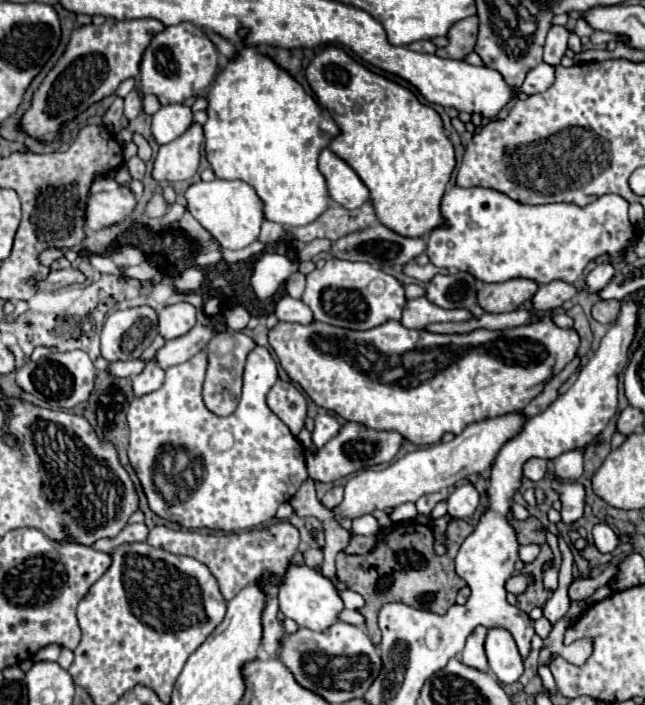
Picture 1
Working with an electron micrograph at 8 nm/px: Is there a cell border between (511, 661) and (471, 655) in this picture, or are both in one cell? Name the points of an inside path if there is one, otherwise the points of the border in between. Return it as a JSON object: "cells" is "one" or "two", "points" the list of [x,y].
{"cells":"two","points":[[487,629],[485,639],[485,653],[488,659],[490,672]]}

